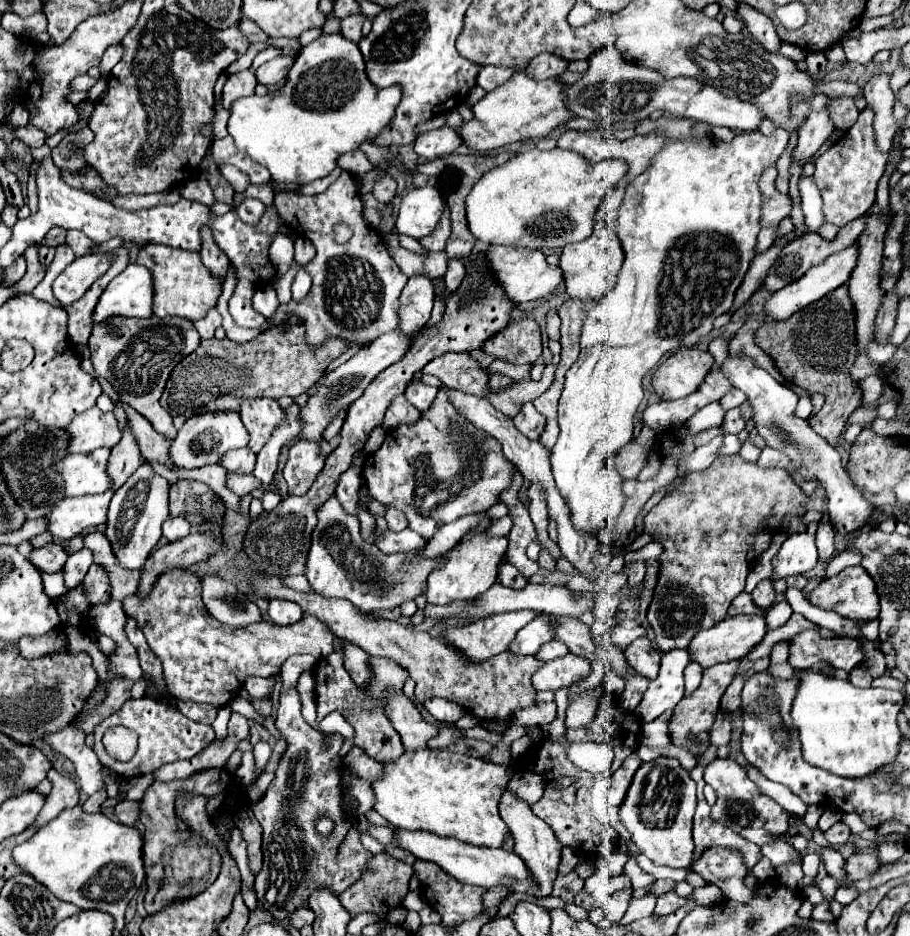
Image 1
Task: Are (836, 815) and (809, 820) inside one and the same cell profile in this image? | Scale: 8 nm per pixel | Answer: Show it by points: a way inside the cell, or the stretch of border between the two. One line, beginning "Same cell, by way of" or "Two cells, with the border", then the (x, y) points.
Two cells, with the border (818, 827), (818, 821), (822, 814), (824, 813), (826, 806)

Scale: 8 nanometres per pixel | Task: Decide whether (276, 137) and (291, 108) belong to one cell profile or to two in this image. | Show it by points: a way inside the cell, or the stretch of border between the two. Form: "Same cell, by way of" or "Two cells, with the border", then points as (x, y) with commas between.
Same cell, by way of (283, 123)

